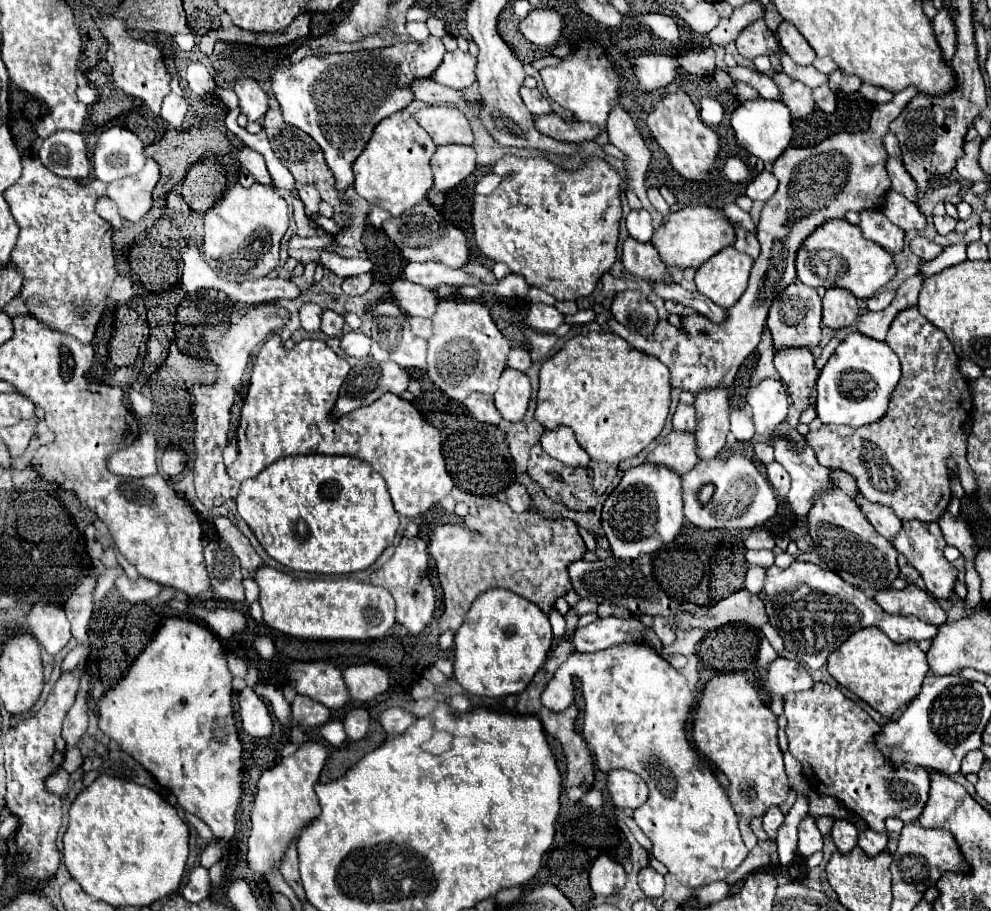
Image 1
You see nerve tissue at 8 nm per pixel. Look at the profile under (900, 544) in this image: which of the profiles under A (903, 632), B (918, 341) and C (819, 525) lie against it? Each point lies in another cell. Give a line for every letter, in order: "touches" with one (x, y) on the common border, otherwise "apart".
A: apart
B: touches (920, 520)
C: touches (895, 548)

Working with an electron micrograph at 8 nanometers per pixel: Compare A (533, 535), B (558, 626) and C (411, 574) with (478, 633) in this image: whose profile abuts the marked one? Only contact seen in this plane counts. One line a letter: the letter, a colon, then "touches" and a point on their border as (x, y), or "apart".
A: touches (503, 589)
B: touches (550, 625)
C: apart

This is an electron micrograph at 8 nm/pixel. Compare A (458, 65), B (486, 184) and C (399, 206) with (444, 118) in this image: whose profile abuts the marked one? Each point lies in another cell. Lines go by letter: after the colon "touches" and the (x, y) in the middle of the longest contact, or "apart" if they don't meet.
A: apart
B: apart
C: touches (425, 130)

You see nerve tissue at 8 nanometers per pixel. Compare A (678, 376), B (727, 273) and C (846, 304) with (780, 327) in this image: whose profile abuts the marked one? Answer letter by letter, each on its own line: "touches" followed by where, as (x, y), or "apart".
A: touches (774, 299)
B: apart
C: touches (821, 312)

